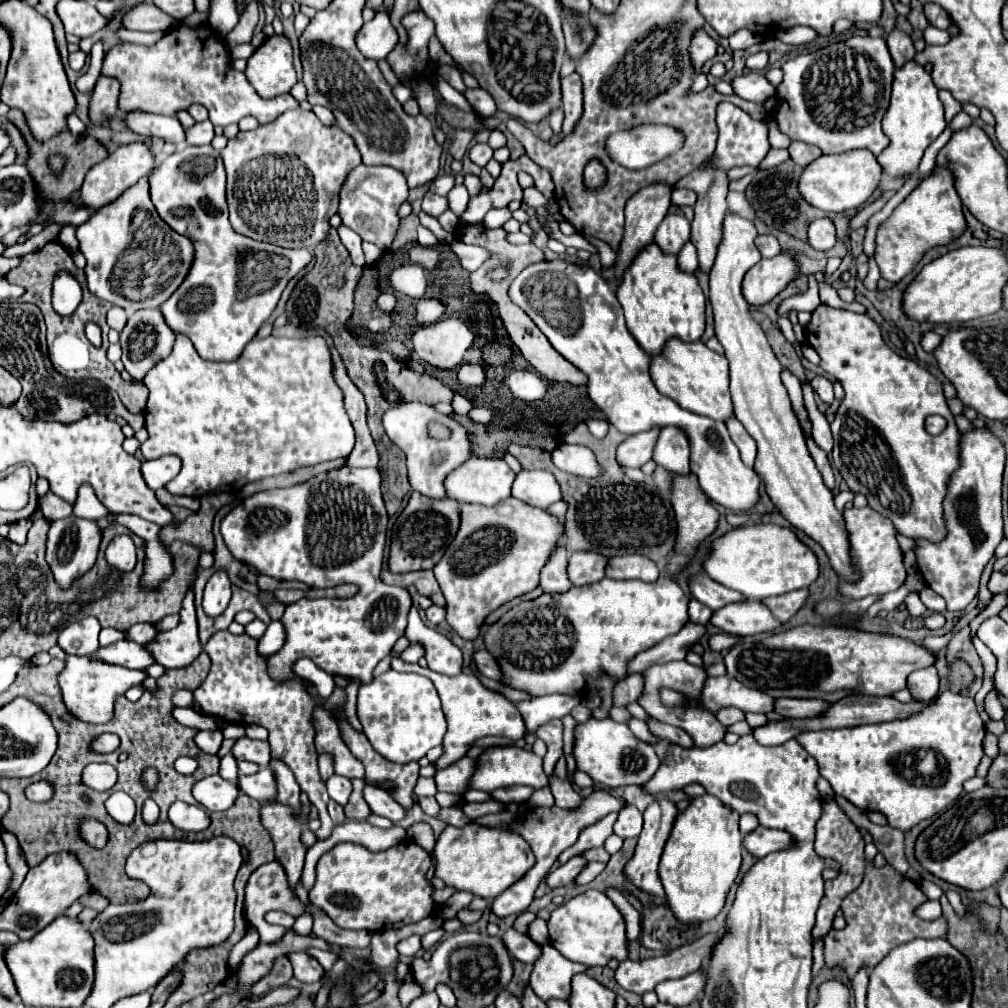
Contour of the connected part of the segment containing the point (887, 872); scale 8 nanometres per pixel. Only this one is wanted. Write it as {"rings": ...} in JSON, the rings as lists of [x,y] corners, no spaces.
{"rings":[[[867,858],[861,886],[845,896],[845,900],[841,902],[847,926],[843,930],[831,930],[823,940],[825,966],[841,968],[847,978],[853,980],[861,968],[875,968],[889,954],[891,948],[907,940],[947,936],[949,926],[945,916],[939,916],[937,920],[921,920],[919,916],[915,916],[917,906],[921,906],[923,902],[927,902],[927,896],[913,880],[909,880],[905,874],[897,872],[889,864],[885,864],[883,868],[875,868],[873,860]]]}

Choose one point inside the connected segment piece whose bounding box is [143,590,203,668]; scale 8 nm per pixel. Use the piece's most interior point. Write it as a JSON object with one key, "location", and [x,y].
{"location":[177,648]}

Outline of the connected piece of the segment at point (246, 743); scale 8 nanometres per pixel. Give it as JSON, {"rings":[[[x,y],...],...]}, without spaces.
{"rings":[[[239,738],[233,746],[233,756],[237,760],[247,760],[247,762],[255,762],[259,766],[267,766],[271,760],[269,754],[269,742],[261,742],[261,740],[251,740],[251,738]]]}

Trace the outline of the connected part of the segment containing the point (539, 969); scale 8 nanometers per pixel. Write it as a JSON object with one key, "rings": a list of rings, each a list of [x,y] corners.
{"rings":[[[551,944],[541,946],[543,952],[533,964],[531,988],[541,1000],[561,998],[567,1000],[571,994],[571,978],[579,972],[585,972],[589,966],[577,964],[561,956]]]}

